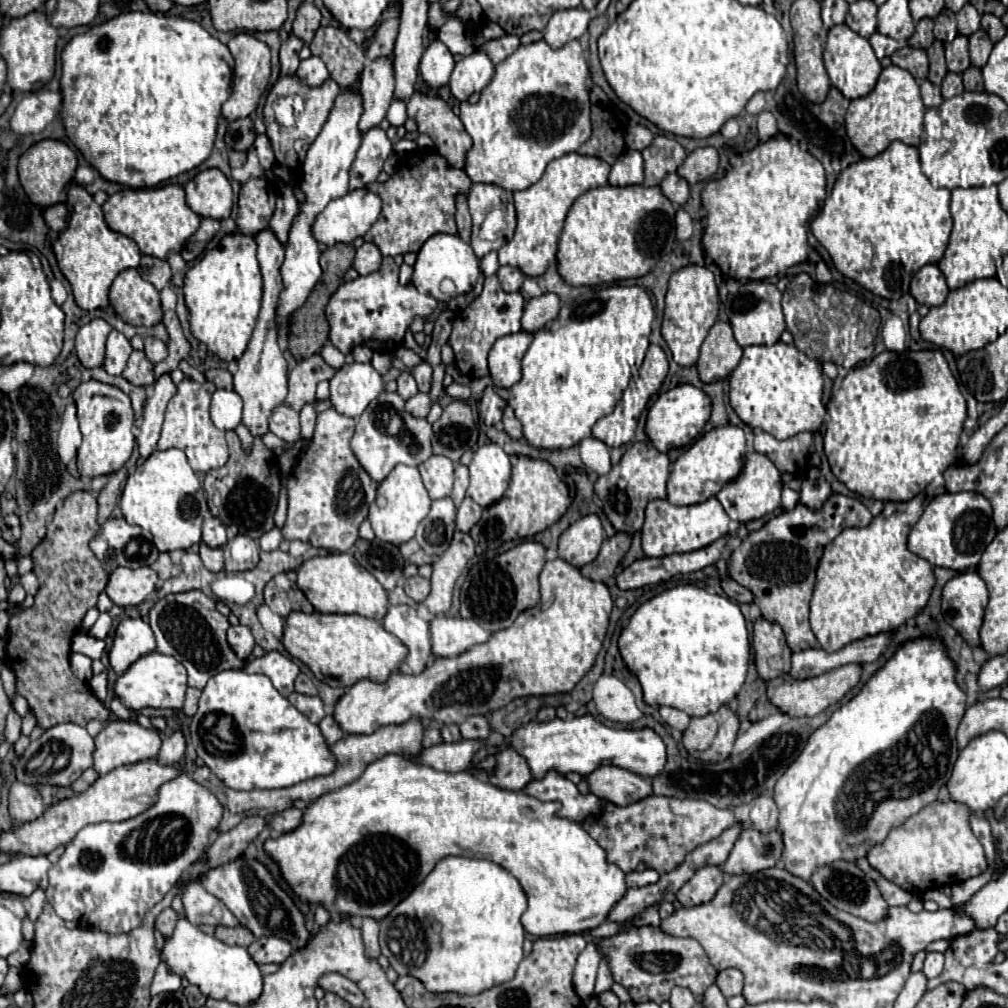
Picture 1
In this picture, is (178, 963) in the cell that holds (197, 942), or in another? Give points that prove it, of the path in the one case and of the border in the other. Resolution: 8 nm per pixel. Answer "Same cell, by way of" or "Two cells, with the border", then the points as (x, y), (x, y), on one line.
Same cell, by way of (191, 955)

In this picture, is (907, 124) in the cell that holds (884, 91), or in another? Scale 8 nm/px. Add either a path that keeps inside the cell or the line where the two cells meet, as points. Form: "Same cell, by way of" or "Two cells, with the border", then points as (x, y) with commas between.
Same cell, by way of (902, 112)

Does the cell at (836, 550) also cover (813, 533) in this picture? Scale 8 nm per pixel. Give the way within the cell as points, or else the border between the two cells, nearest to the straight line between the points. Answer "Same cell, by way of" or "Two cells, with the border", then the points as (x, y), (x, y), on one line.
Two cells, with the border (810, 625), (810, 600), (812, 599), (816, 583), (815, 571), (824, 548), (841, 531), (849, 527), (866, 527), (874, 517)

